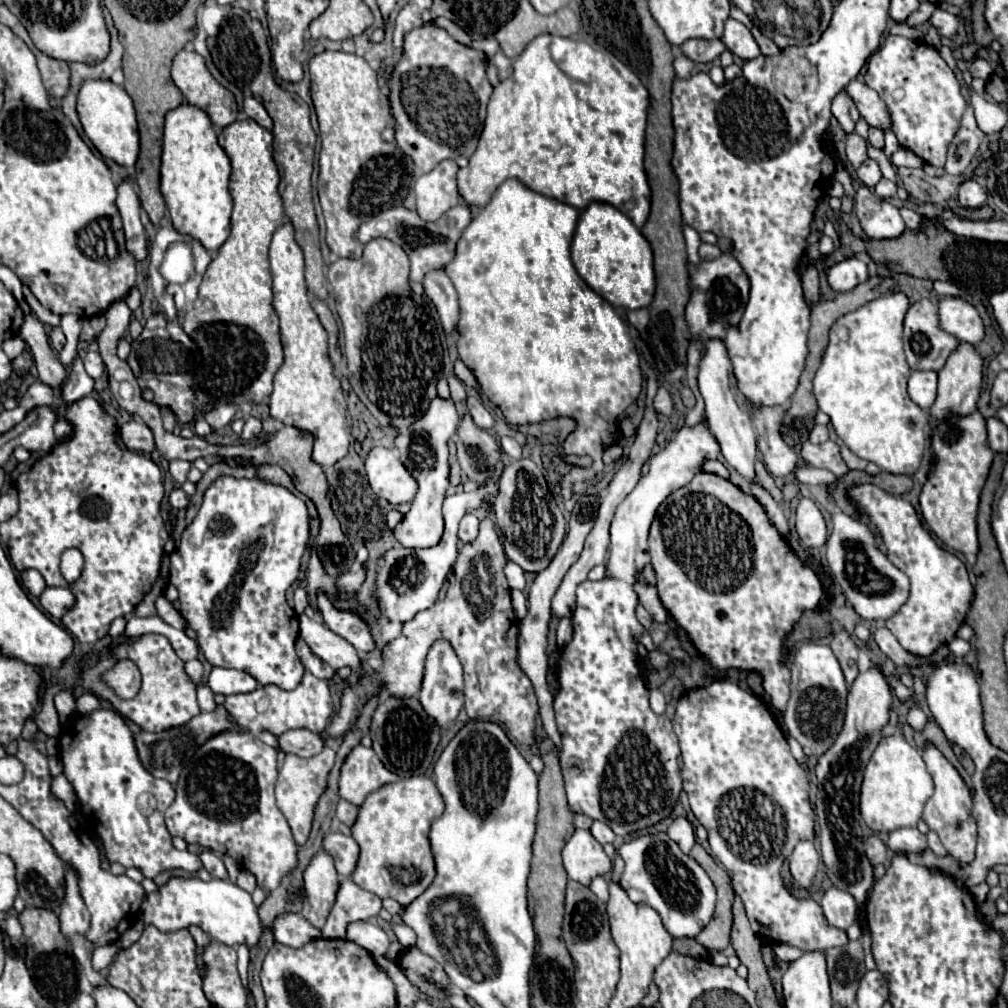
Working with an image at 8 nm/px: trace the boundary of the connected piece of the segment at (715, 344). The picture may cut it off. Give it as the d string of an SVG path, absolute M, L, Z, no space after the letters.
M710 340L706 352L700 360L698 386L706 402L706 422L710 432L716 436L726 462L736 468L744 478L754 482L754 462L756 462L756 432L750 422L750 406L744 394L736 386L730 358L726 356L726 346L722 340Z

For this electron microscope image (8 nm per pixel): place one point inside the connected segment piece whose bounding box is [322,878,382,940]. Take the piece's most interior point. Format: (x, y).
(353, 903)

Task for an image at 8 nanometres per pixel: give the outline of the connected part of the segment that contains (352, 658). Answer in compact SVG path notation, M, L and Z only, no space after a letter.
M300 614L298 620L300 620L300 636L308 642L314 654L326 660L334 670L344 668L344 666L352 670L362 668L360 652L350 642L346 642L342 636L326 628L326 624L312 620L306 614Z

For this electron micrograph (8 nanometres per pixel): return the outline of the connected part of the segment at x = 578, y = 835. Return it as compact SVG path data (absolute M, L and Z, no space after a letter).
M576 830L572 834L562 850L562 860L568 878L584 886L588 886L596 876L604 876L612 870L610 858L590 830Z

